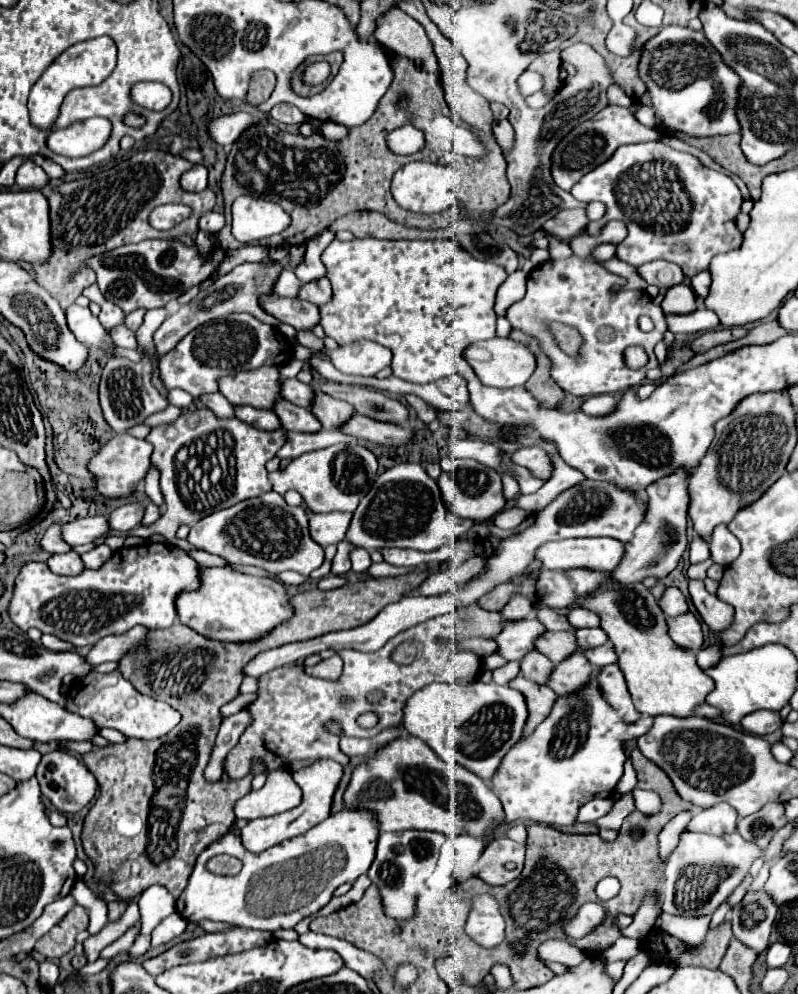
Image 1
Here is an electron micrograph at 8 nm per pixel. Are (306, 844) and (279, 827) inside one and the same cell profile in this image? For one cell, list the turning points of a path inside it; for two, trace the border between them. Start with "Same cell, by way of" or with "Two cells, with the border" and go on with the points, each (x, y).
Two cells, with the border (241, 829), (244, 848), (254, 854), (259, 854), (290, 838), (295, 838), (309, 832), (314, 826), (321, 824), (331, 815)

